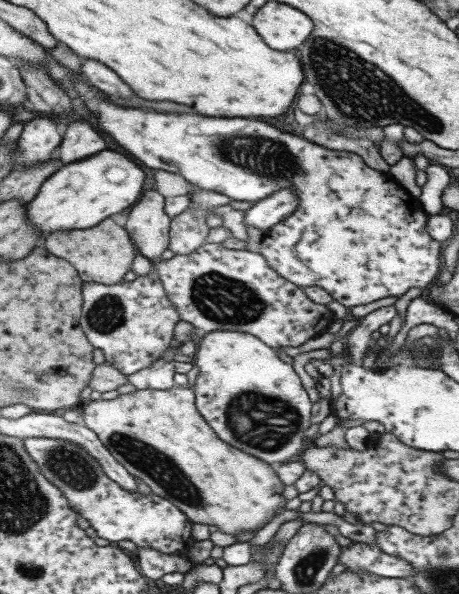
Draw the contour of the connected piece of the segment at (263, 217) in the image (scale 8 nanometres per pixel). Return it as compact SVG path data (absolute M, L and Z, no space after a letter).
M284 188L257 202L244 213L246 227L267 231L278 222L286 220L298 207L298 196L294 188Z

